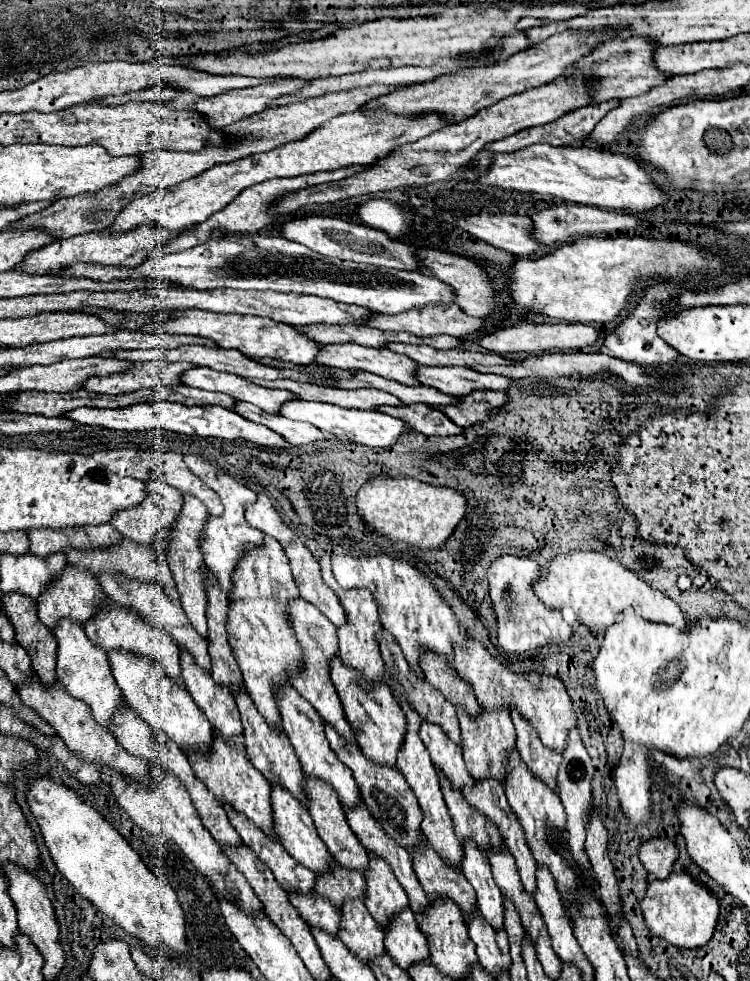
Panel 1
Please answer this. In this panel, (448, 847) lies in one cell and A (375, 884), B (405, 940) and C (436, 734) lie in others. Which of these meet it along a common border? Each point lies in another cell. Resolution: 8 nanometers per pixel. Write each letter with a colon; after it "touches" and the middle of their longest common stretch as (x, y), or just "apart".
A: apart
B: apart
C: touches (425, 747)

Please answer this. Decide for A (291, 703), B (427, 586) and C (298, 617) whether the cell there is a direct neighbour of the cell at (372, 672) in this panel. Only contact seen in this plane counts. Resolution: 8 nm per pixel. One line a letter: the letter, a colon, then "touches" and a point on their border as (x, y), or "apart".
A: apart
B: touches (357, 589)
C: touches (337, 640)

